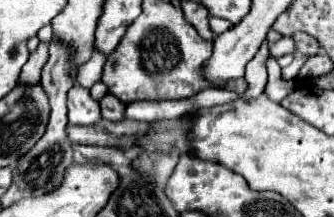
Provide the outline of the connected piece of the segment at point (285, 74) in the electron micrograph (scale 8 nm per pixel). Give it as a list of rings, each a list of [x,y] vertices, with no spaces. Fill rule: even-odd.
[[[295,57],[291,65],[287,65],[285,69],[281,69],[281,77],[283,77],[283,79],[293,79],[293,77],[299,73],[301,65],[305,63],[305,59],[307,59],[307,57]]]

